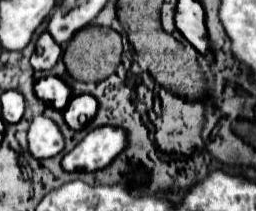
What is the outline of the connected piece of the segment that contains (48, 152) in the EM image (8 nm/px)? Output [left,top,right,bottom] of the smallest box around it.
[29,116,63,160]

